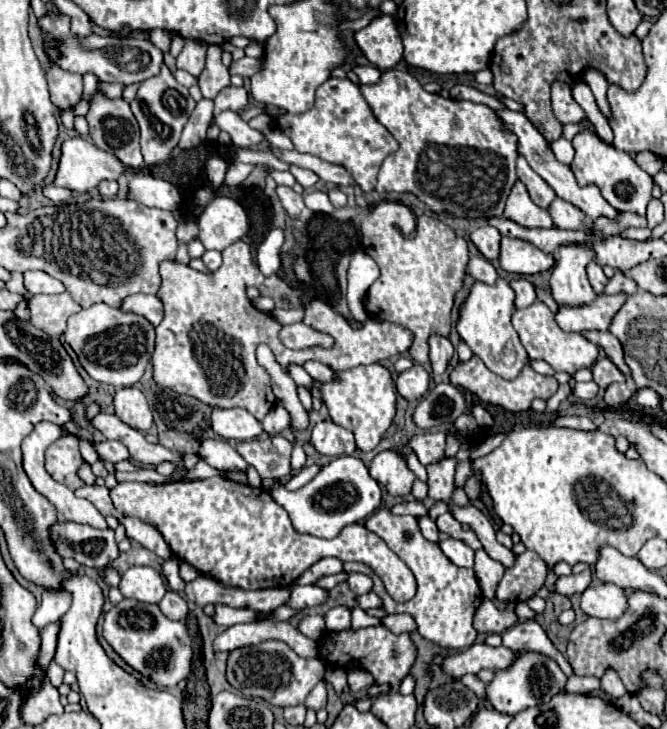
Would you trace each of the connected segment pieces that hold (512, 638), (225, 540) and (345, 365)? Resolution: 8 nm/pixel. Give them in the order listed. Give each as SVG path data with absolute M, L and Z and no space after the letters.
M518 621L514 627L502 633L502 645L512 651L538 651L558 661L560 669L570 677L574 675L570 663L564 659L564 655L554 647L554 643L548 639L546 631L534 621Z
M226 477L162 485L118 483L110 489L110 499L120 515L154 525L174 555L228 587L286 587L320 559L336 557L368 565L395 601L406 602L416 593L412 571L376 533L354 523L344 527L334 539L302 535L292 527L288 513L262 487L242 485Z
M314 303L314 305L306 307L302 321L320 333L332 335L334 345L330 349L308 347L308 349L300 349L300 351L292 351L292 349L290 351L274 351L274 355L282 367L288 367L290 363L302 365L308 359L316 359L316 361L326 363L328 367L332 367L336 371L344 371L344 369L352 369L358 365L376 363L376 361L382 361L382 359L398 355L398 353L406 353L412 345L412 339L414 339L414 333L408 331L406 327L400 327L400 325L394 325L388 321L378 321L378 319L368 319L364 327L352 329L350 323L338 311L330 309L326 303Z

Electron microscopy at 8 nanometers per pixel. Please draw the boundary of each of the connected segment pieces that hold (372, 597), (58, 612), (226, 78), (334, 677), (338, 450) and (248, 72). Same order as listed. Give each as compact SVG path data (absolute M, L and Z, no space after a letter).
M370 591L370 593L358 595L356 597L356 603L358 603L358 607L362 607L366 611L366 609L372 609L372 607L380 607L380 597Z
M44 589L42 591L42 603L38 605L32 623L38 629L42 629L48 623L58 621L70 609L70 603L72 603L72 595L68 595L68 591L64 591L64 589L56 589L56 591Z
M218 45L208 47L206 67L198 77L200 91L206 99L214 99L224 87L230 85L230 75L228 75L228 69L222 65L220 55L222 55L222 49Z
M326 669L326 681L332 683L336 693L340 693L346 685L346 671L344 669Z
M320 421L314 429L312 429L312 445L316 447L318 453L328 455L328 457L340 457L340 455L352 455L356 449L356 441L354 435L332 423L332 421Z
M242 57L232 61L230 65L230 73L232 75L240 75L240 77L252 77L254 73L258 73L262 69L262 61L254 59L254 57Z

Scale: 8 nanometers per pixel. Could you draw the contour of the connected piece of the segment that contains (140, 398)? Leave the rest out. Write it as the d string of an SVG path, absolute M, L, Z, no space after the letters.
M136 387L118 389L114 395L116 415L130 427L146 433L152 427L152 411L144 393Z

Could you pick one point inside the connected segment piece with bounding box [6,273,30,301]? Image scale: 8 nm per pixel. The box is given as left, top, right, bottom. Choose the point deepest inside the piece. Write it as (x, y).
(14, 284)

